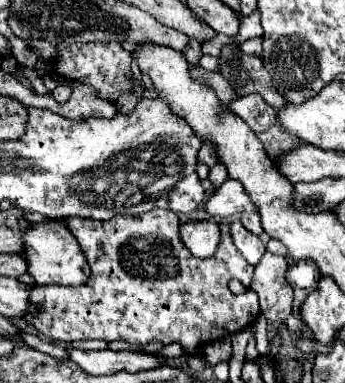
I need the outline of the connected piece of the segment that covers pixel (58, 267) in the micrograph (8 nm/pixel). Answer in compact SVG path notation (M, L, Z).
M51 218L47 222L31 224L23 232L23 256L27 260L27 272L35 278L35 284L63 284L79 286L89 280L89 264L75 242L75 236L65 226L63 218Z

